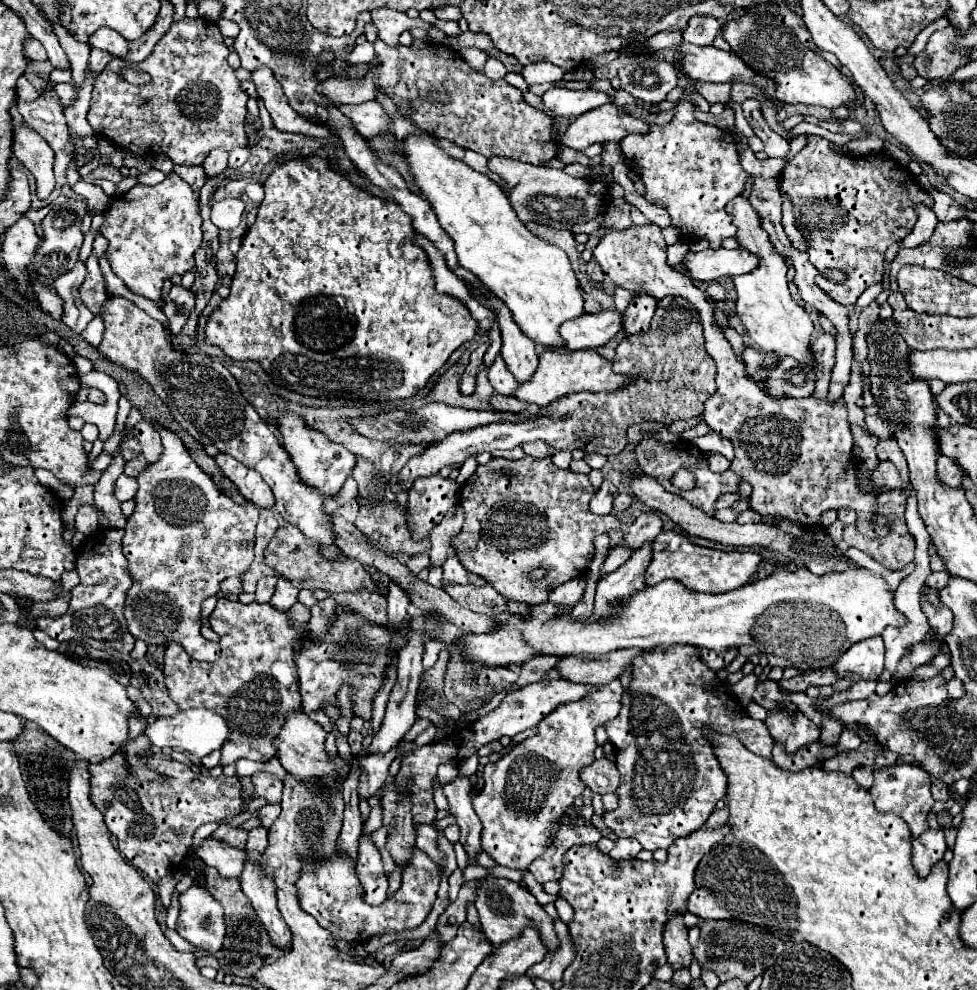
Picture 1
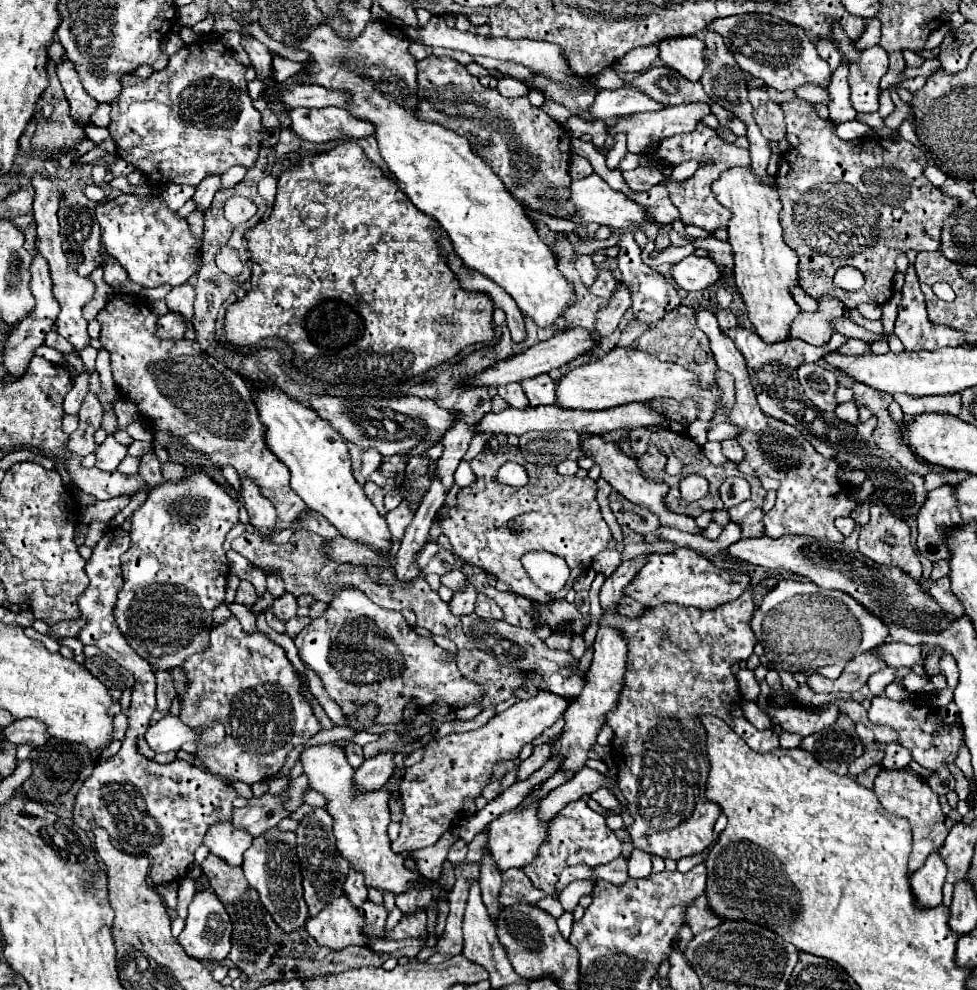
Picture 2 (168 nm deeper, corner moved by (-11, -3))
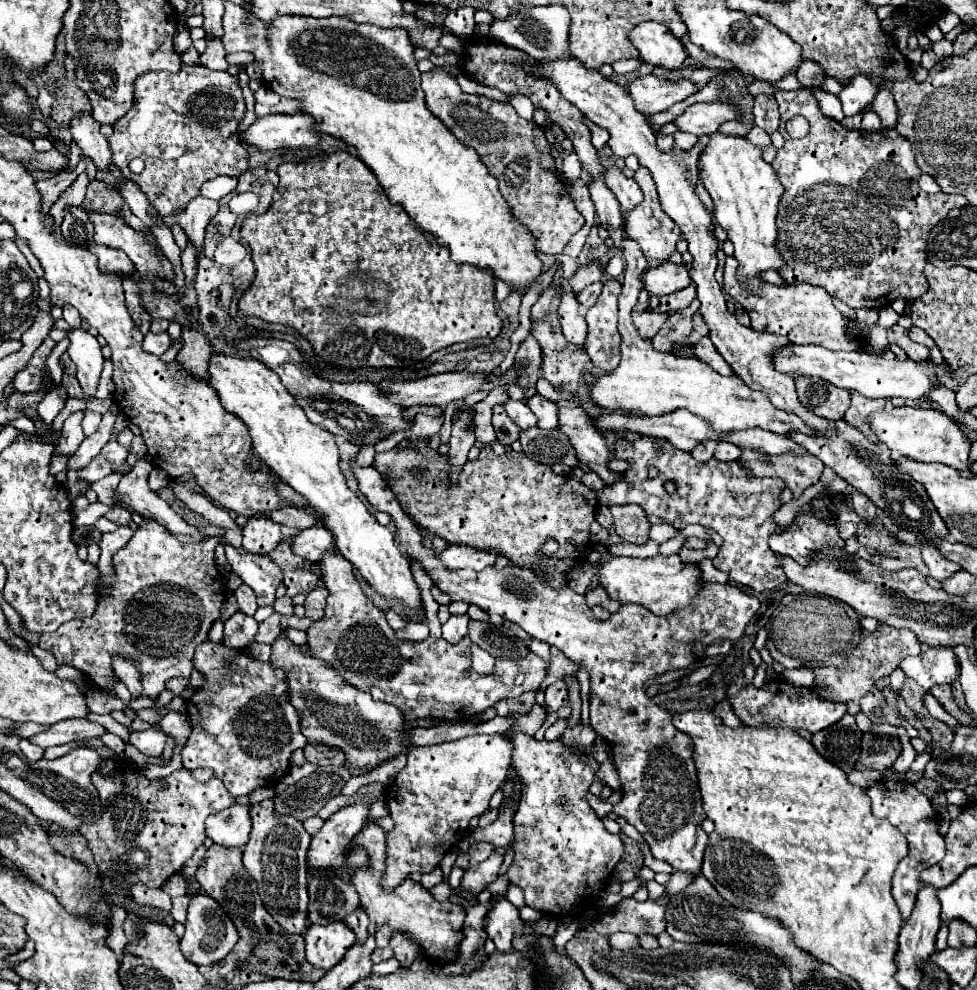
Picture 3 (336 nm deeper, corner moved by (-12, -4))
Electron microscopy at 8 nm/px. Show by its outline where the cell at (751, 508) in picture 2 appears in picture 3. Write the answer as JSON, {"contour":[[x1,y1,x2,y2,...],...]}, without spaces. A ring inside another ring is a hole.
{"contour":[[641,437,635,443,619,441,615,457,627,459,633,465,625,471,621,485,603,487,599,491,599,501,603,505,637,503,645,509,651,523,669,523,677,529,683,529,689,523,713,527,723,537,723,545,719,547,713,565,715,569,725,571,729,581,737,585,765,591,775,589,787,579,775,561,775,553,767,545,767,537,781,529,771,517,779,509,779,493,785,487,779,477,747,477,747,471,739,465,739,461,727,463,711,459,707,463,699,463,689,451,679,451,667,441,653,437],[657,445,663,447,661,453,657,453],[647,467,657,467,659,477,649,479],[665,481,675,481,677,491,667,493,663,487]]}

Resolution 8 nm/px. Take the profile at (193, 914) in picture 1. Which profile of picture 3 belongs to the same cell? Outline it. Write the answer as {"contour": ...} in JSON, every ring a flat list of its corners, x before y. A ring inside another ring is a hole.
{"contour":[[205,893,191,897,189,915,187,915,187,923,185,923,185,935,181,939,181,951,183,951,185,959,189,959,195,965,221,963,229,955,229,951,233,949,237,939,239,939,239,935,237,935,235,925,231,923,227,913,221,909,221,905,213,897,205,895]]}

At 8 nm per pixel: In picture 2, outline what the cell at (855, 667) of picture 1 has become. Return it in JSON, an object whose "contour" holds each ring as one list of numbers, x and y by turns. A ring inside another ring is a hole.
{"contour":[[892,642,892,644,882,644,876,650,888,662,888,666,892,666,892,668,902,668,902,666,914,668,916,664,924,664,920,646]]}

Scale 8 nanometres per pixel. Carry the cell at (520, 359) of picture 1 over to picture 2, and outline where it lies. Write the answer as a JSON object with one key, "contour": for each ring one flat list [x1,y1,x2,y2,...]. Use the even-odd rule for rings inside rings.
{"contour":[[548,374,530,378,530,380,522,380,520,384,522,384,522,388,530,400,530,406,556,402,556,384,552,382,552,378]]}

